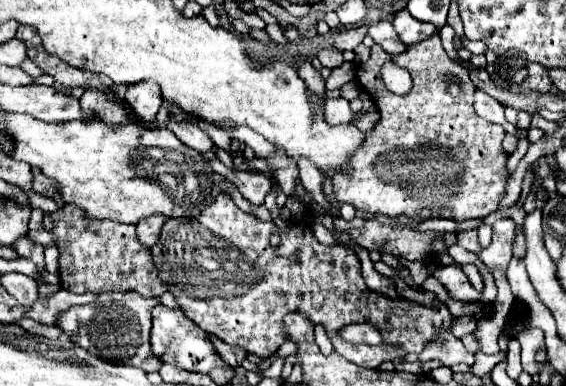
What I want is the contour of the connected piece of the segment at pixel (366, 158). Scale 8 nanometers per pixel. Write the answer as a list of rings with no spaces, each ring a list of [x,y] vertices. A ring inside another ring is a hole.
[[[438,33],[432,35],[428,41],[410,45],[408,51],[402,55],[388,55],[384,49],[380,49],[380,45],[374,45],[370,59],[358,67],[356,75],[364,91],[372,97],[372,101],[380,109],[382,117],[376,129],[356,149],[356,155],[348,159],[348,165],[352,167],[350,175],[344,175],[342,171],[332,179],[332,189],[340,203],[350,203],[354,205],[354,209],[362,209],[374,215],[386,215],[386,217],[406,215],[414,221],[428,221],[428,219],[470,221],[470,219],[484,219],[490,213],[498,211],[508,181],[508,169],[506,169],[508,155],[502,149],[504,127],[476,115],[472,103],[472,95],[476,89],[468,77],[468,71],[446,55]],[[388,59],[410,71],[414,79],[410,95],[404,97],[394,95],[380,81],[380,67]],[[446,75],[452,75],[452,79],[460,83],[462,87],[460,97],[452,97],[448,93],[448,79],[444,81]]]

